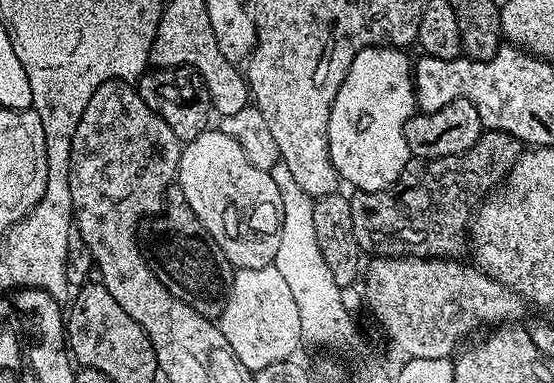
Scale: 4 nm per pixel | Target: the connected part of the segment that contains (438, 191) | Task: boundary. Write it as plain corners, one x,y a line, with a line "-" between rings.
484,130
481,138
472,147
456,155
441,157
440,159
408,158
405,169
399,178
398,185
387,187
384,191
355,191
350,196
351,216
353,217
353,237
357,237
357,245
359,246
360,252
367,253
367,251
372,251
370,254
375,257
414,257
416,259
453,259
462,256
462,251
464,250
466,252
469,247
469,224
477,204
484,197
490,195
506,179
509,172
513,169
513,165
519,160
520,154
521,144
519,140
512,137
509,133

